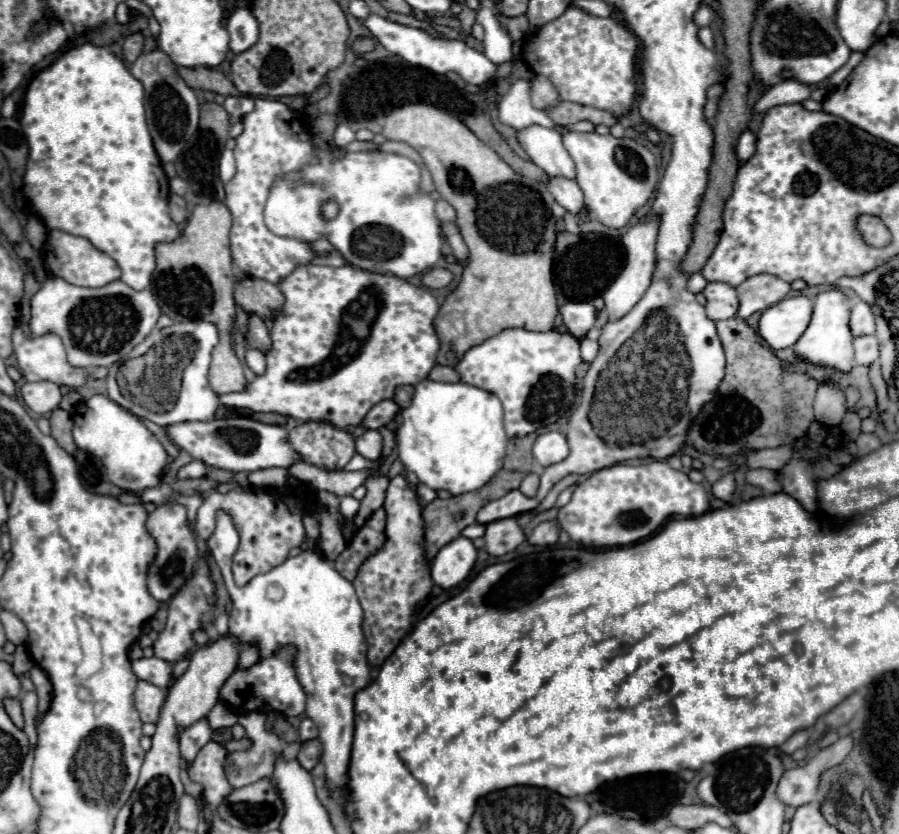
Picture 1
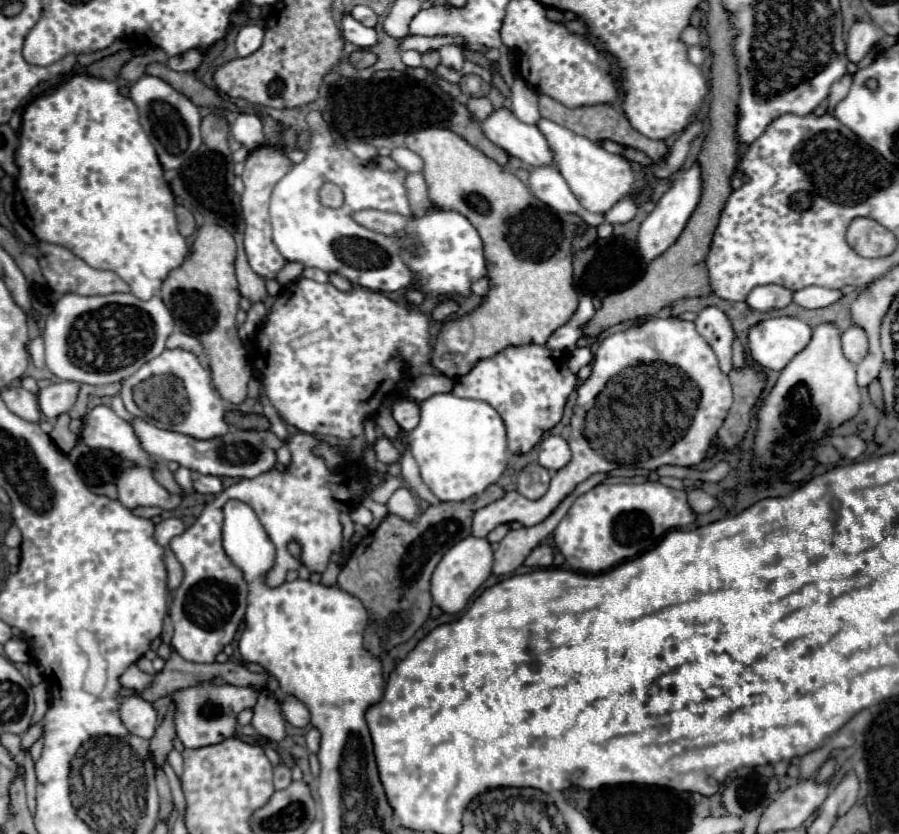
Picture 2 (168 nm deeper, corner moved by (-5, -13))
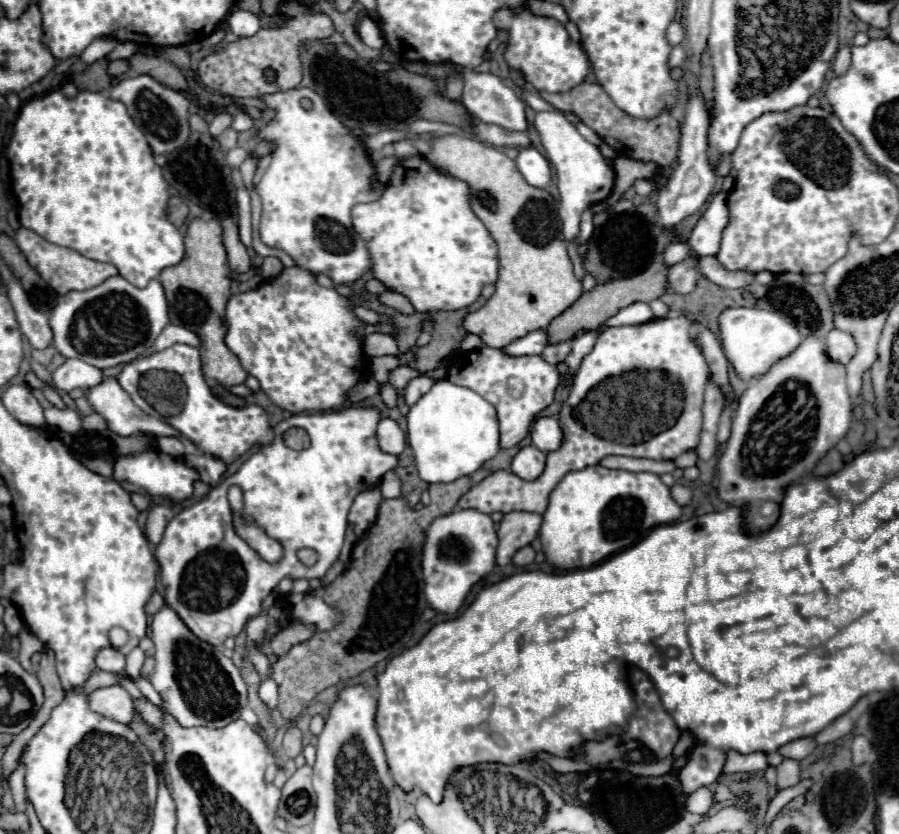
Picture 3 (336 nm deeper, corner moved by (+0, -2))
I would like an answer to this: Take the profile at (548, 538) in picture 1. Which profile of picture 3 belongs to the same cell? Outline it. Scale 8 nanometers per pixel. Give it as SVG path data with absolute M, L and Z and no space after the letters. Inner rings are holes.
M524 546L522 550L518 550L518 552L514 554L512 562L514 562L516 566L528 566L528 564L534 562L534 556L536 556L534 548L532 548L532 546Z

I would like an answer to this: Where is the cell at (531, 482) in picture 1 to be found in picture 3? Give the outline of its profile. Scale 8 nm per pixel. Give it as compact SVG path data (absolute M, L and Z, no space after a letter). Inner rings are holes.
M524 446L512 460L512 472L522 480L536 480L546 466L546 454L536 446Z

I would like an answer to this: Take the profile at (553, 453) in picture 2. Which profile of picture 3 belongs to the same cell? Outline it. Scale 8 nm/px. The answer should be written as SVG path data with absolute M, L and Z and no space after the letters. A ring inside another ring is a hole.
M538 418L532 424L532 444L542 452L558 450L562 444L562 430L556 418Z

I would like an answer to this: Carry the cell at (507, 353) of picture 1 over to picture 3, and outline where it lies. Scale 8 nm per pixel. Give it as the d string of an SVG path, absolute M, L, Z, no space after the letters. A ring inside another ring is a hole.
M482 346L470 352L452 354L448 362L448 380L478 392L496 408L500 420L500 446L512 448L528 436L530 424L546 406L552 404L554 392L560 384L560 372L538 354L512 358L504 354L504 350Z

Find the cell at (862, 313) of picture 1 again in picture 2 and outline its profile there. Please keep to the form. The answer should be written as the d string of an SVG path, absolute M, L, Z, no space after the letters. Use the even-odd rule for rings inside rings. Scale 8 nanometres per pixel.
M849 327L843 335L841 335L841 347L843 347L843 355L851 361L851 363L861 363L869 343L865 341L865 333L861 333L861 329L857 327Z

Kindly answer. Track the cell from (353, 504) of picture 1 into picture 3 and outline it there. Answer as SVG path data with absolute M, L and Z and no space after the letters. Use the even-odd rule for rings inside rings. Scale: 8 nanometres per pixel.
M370 488L366 492L360 492L354 498L354 504L348 514L348 522L354 526L354 532L358 536L364 530L368 530L368 526L376 520L376 510L378 510L380 502L382 502L382 496L380 496L378 488Z

